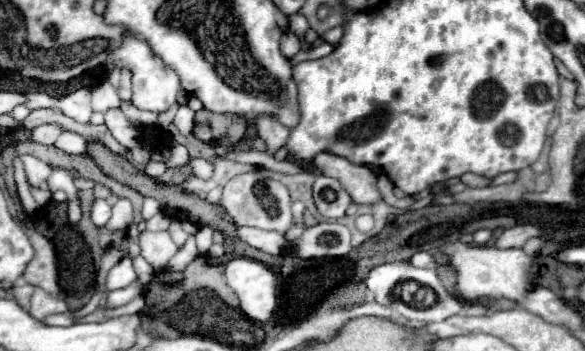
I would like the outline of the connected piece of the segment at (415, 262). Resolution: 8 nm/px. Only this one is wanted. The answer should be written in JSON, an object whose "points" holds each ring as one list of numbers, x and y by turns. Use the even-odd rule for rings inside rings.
{"points":[[416,252,408,262,412,266,420,266,420,268,436,268,436,262,428,252]]}

